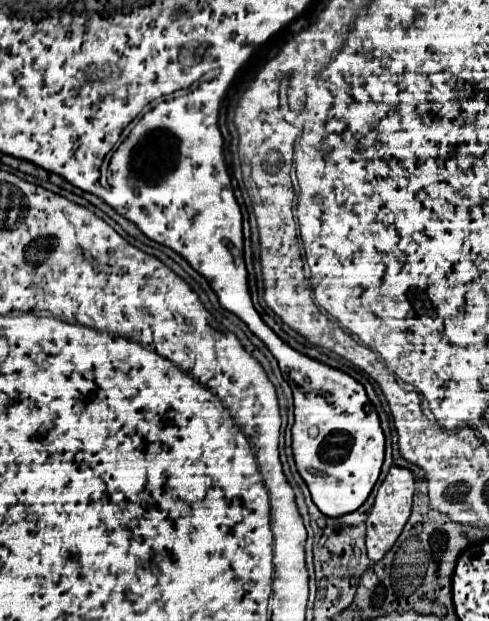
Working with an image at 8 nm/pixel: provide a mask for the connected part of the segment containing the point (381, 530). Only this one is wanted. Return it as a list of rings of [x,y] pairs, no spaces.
[[[391,466],[389,474],[385,476],[385,480],[381,482],[381,486],[377,490],[375,504],[367,518],[367,556],[371,558],[371,562],[379,562],[385,556],[385,552],[395,544],[395,540],[399,538],[399,534],[411,514],[413,492],[415,492],[413,472],[409,468]]]

